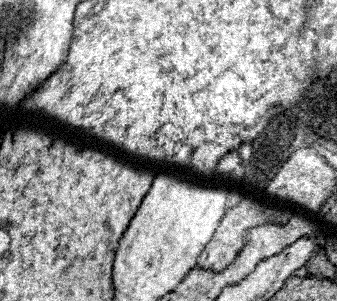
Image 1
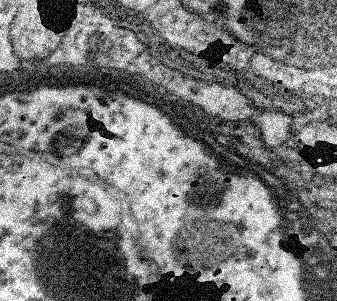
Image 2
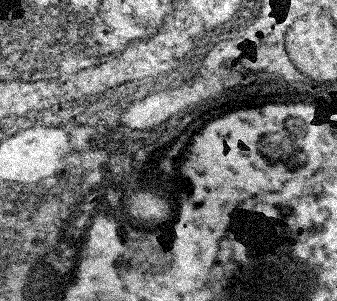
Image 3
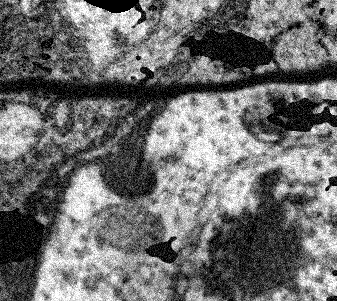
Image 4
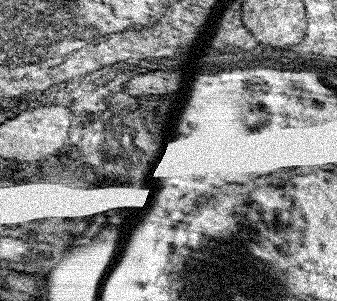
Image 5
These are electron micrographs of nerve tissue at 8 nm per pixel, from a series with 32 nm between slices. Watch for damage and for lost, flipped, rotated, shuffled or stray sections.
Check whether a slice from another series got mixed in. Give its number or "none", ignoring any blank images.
1

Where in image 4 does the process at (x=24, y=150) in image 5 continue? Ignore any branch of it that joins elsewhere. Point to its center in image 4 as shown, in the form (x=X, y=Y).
(x=6, y=135)

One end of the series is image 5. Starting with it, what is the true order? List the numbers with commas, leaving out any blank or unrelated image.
5, 3, 4, 2

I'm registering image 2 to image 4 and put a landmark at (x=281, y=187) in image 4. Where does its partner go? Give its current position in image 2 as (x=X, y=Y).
(x=54, y=207)

